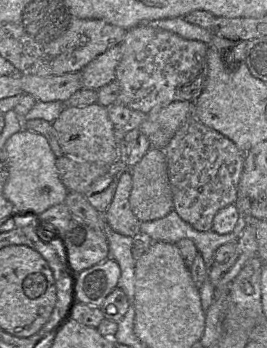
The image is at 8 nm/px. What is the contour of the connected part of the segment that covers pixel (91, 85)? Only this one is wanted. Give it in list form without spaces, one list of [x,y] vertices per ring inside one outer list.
[[[118,44],[100,54],[82,70],[82,89],[98,91],[116,79],[116,68],[122,58],[121,45]]]

